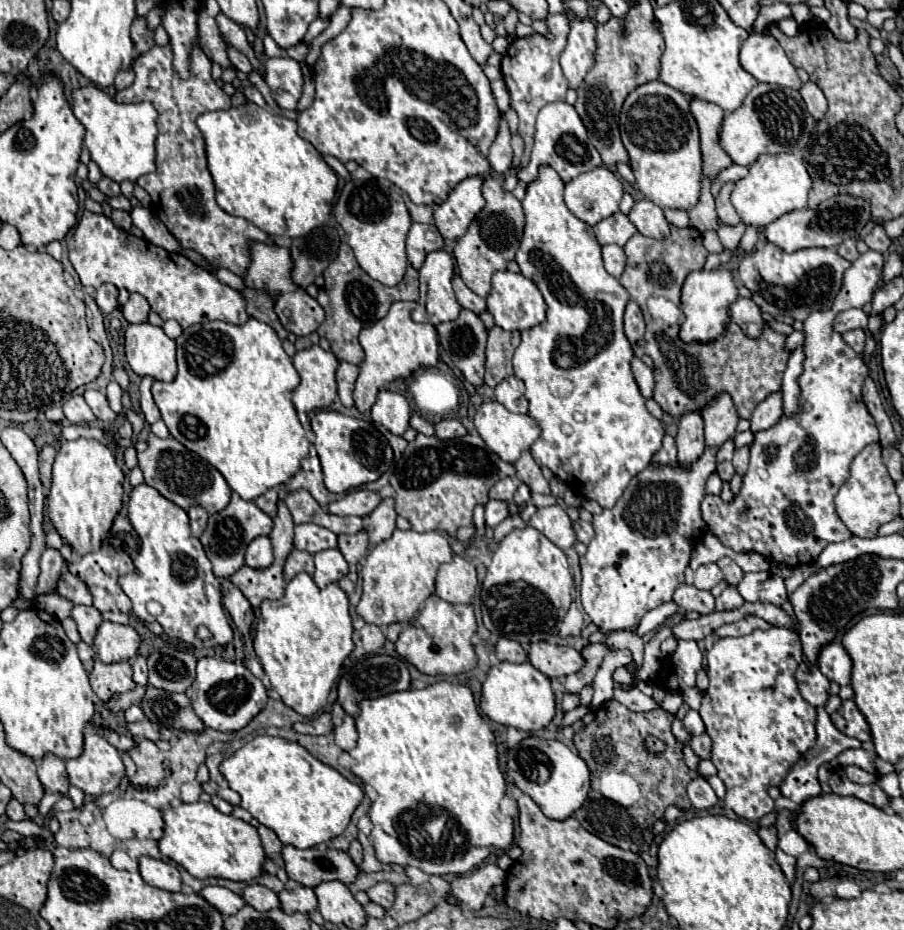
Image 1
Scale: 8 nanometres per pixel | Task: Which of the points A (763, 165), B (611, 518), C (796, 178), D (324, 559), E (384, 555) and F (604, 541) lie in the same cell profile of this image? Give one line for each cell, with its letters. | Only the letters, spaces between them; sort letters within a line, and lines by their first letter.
A C
B F
D
E

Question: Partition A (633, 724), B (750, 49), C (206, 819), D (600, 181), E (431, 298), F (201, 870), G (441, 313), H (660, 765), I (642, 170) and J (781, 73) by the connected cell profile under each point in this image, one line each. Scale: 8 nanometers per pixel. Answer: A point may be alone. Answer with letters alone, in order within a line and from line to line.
A H
B J
C F
D
E G
I

